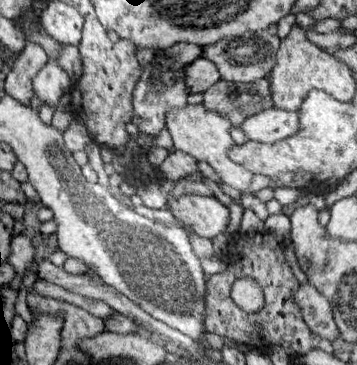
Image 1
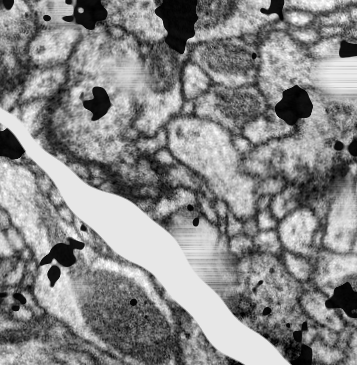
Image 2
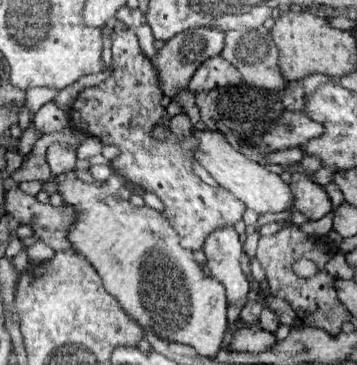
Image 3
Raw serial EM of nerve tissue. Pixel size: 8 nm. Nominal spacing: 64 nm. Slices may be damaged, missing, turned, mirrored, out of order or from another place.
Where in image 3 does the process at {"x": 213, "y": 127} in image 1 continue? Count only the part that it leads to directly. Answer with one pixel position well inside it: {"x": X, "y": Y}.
{"x": 263, "y": 191}

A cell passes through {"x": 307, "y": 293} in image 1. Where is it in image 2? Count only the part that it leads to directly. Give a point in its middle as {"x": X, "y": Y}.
{"x": 316, "y": 305}

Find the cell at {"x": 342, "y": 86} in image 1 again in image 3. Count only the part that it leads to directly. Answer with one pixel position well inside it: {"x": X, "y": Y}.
{"x": 307, "y": 43}

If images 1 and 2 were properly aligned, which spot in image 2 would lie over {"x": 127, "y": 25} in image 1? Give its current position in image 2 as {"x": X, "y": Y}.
{"x": 131, "y": 20}

